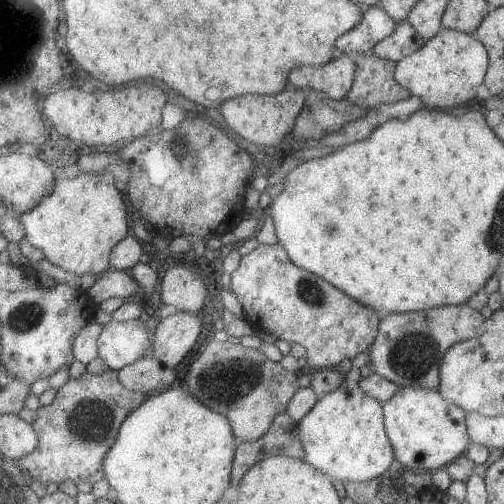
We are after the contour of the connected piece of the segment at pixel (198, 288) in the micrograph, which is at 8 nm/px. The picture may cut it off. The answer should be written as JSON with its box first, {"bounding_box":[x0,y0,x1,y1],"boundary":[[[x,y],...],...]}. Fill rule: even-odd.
{"bounding_box":[156,262,206,314],"boundary":[[[168,262],[162,288],[156,299],[163,304],[176,306],[178,311],[200,314],[206,300],[203,273],[184,263]]]}

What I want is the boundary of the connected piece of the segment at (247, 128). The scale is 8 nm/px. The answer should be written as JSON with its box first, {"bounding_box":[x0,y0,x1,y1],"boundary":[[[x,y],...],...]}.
{"bounding_box":[220,89,305,147],"boundary":[[[303,89],[284,90],[277,95],[248,94],[248,96],[238,96],[234,100],[224,102],[220,112],[222,112],[228,128],[232,128],[242,138],[263,147],[278,147],[278,144],[286,138],[286,134],[295,127],[295,120],[303,110],[304,103],[305,92]]]}

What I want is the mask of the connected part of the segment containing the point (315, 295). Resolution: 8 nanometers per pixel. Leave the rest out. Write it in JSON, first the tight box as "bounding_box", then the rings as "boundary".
{"bounding_box":[230,242,380,370],"boundary":[[[280,242],[275,245],[260,243],[251,253],[244,255],[238,268],[231,274],[230,287],[243,306],[244,320],[255,334],[275,334],[278,339],[304,346],[307,352],[302,361],[305,370],[336,368],[345,358],[354,359],[358,353],[369,349],[379,333],[380,314],[360,304],[327,280],[296,266]]]}

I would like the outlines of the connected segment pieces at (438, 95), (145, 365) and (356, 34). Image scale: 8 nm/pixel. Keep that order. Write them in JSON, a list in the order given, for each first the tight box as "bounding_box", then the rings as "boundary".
[{"bounding_box":[395,27,489,110],"boundary":[[[442,27],[424,46],[396,63],[395,79],[430,109],[450,110],[476,98],[489,67],[487,48],[471,34]]]},{"bounding_box":[118,356,176,393],"boundary":[[[155,356],[138,359],[118,370],[124,388],[132,392],[152,393],[156,388],[168,389],[176,380],[176,371],[164,366]]]},{"bounding_box":[336,5,398,55],"boundary":[[[380,5],[366,7],[362,20],[352,30],[336,39],[336,51],[338,54],[347,55],[369,53],[378,41],[390,36],[397,25],[398,23],[390,18]]]}]

